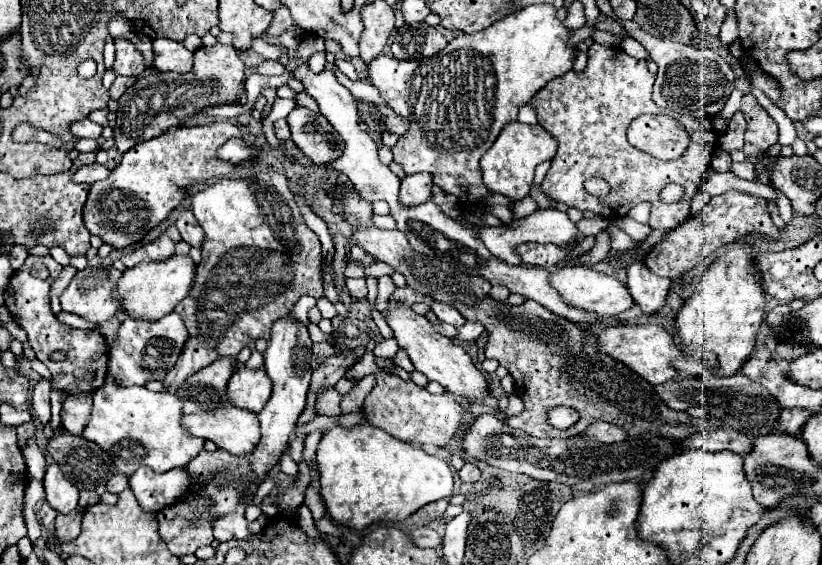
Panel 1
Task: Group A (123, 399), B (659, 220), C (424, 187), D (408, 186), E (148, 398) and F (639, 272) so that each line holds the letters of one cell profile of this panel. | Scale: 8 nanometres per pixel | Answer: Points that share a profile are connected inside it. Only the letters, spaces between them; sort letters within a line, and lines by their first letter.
A E
B
C D
F

